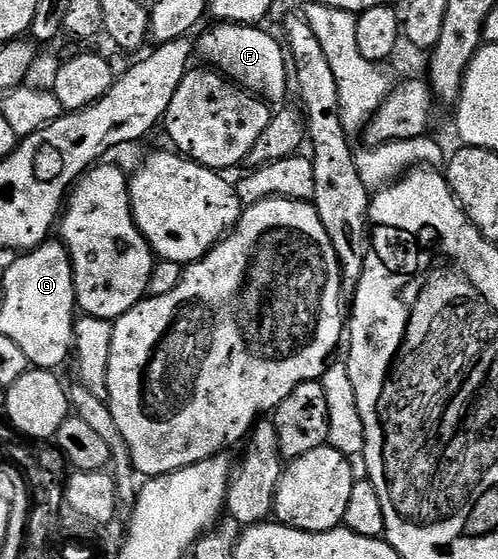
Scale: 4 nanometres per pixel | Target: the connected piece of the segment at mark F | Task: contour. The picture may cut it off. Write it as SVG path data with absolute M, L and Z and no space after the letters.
M217 23L212 25L210 30L206 31L198 44L196 42L196 50L201 56L208 60L206 61L211 67L214 67L227 79L233 81L238 87L242 87L248 92L253 93L259 99L265 100L270 104L278 104L286 94L288 86L290 87L290 70L285 49L278 41L270 34L260 30L261 27L245 24L223 24Z

